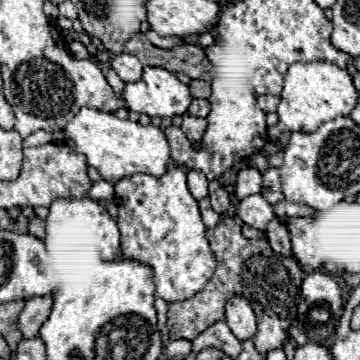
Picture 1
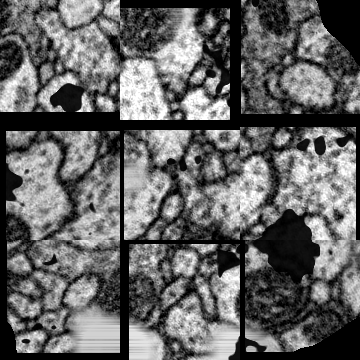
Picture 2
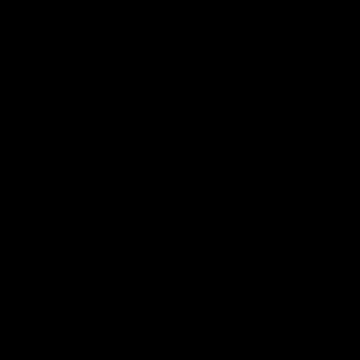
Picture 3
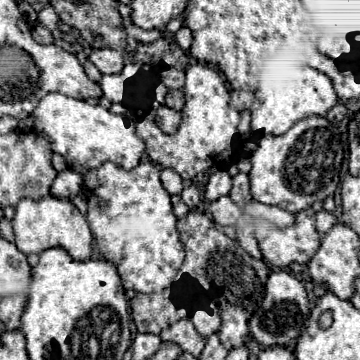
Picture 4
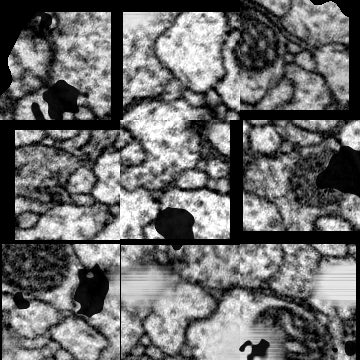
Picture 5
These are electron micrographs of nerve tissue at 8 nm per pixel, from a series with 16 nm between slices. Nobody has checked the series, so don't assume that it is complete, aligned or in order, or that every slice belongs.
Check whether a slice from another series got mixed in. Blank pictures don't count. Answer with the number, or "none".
none

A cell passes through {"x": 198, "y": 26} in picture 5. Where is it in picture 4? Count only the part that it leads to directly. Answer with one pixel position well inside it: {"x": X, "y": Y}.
{"x": 289, "y": 93}

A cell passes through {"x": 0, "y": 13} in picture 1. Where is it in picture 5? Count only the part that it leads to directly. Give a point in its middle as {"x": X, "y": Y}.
{"x": 34, "y": 257}

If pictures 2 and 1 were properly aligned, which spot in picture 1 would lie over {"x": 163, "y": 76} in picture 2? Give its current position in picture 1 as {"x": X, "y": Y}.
{"x": 102, "y": 108}

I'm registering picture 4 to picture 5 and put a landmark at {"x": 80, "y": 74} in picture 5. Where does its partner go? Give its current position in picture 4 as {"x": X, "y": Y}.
{"x": 218, "y": 9}

